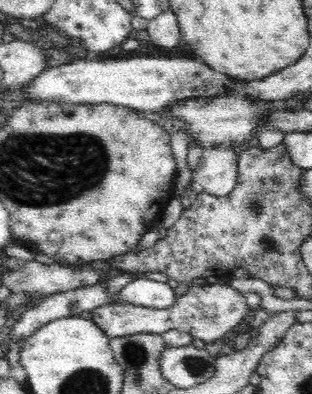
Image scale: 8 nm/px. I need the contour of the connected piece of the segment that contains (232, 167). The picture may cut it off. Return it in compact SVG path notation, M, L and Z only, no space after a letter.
M190 141L187 160L193 183L210 195L224 197L230 194L237 184L237 155L232 145L204 149Z

